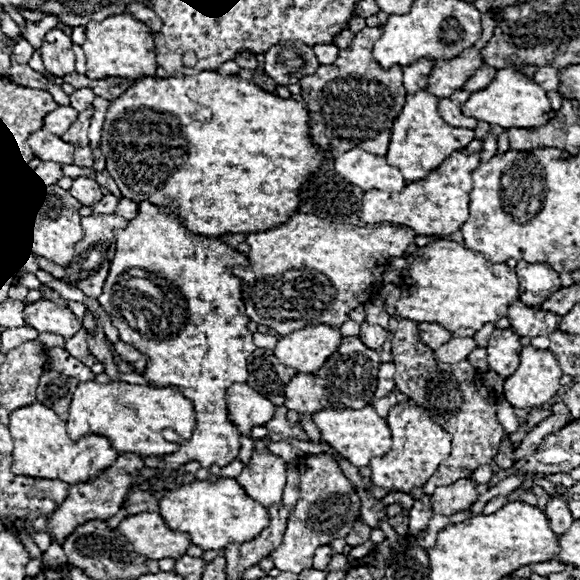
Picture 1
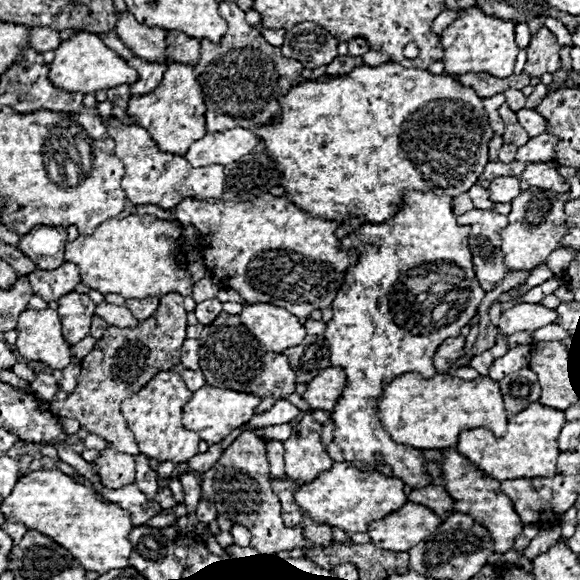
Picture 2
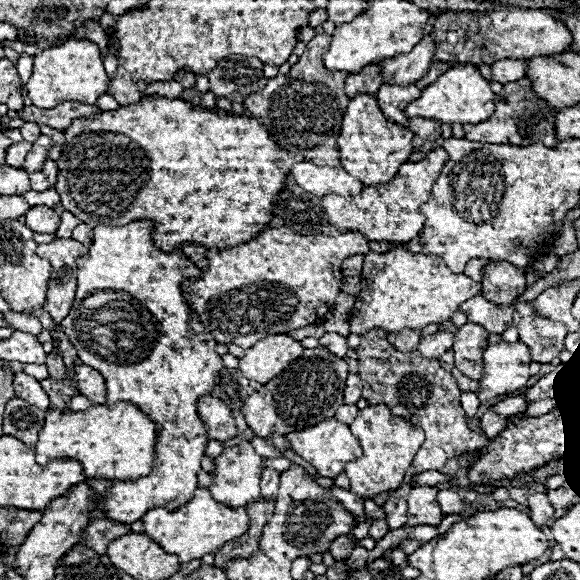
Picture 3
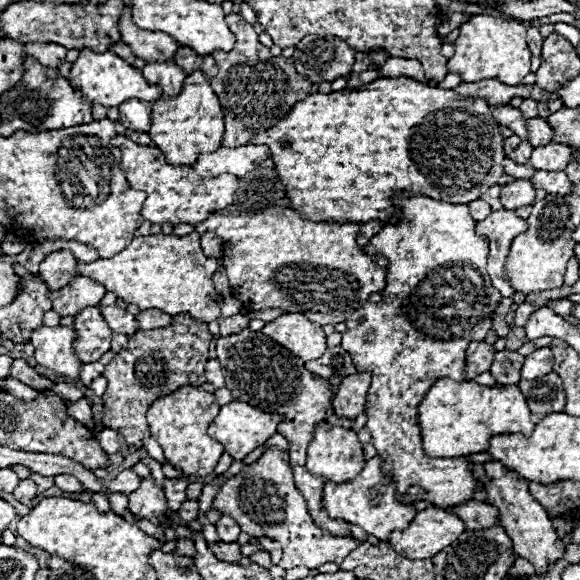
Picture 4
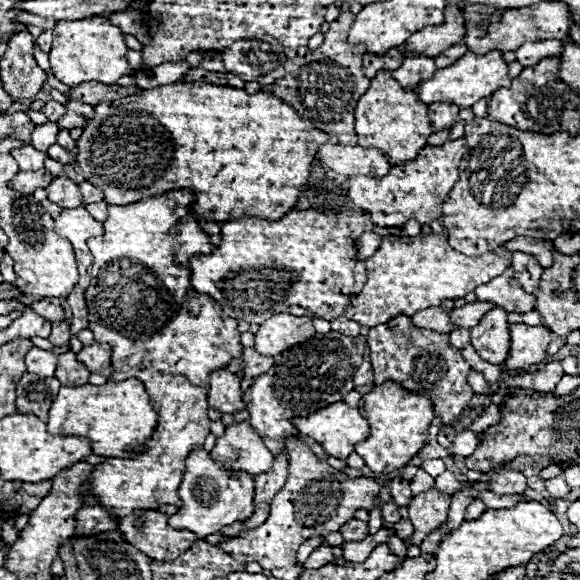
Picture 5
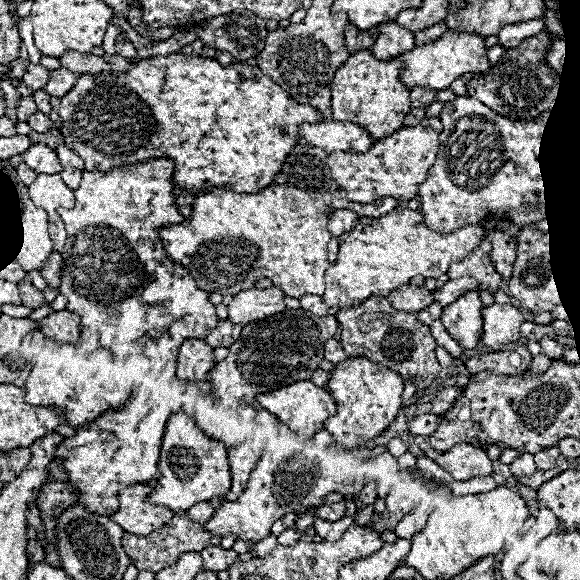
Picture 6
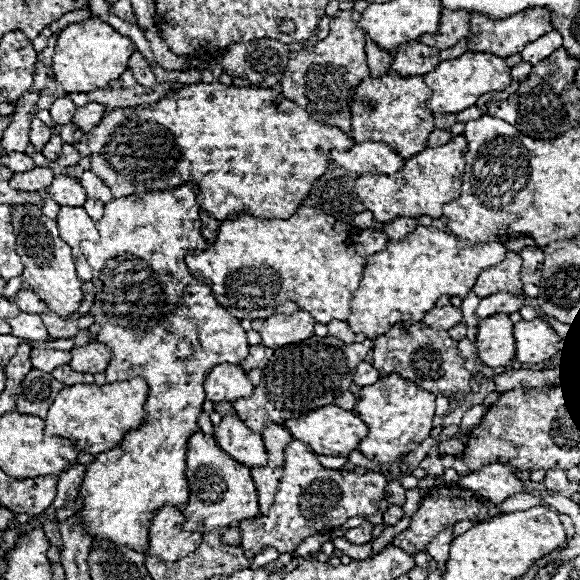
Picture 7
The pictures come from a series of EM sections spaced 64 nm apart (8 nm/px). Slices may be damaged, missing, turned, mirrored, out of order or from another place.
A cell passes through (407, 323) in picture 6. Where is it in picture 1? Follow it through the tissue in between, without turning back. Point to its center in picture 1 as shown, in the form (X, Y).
(453, 396)

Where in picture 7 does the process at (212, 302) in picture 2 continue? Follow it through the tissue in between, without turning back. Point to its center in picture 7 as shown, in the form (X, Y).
(341, 330)

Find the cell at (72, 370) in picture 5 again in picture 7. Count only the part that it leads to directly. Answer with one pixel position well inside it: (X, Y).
(64, 373)

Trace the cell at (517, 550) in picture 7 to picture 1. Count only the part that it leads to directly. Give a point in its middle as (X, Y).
(468, 557)

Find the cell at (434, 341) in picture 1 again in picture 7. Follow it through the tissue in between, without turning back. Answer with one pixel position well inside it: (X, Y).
(445, 318)

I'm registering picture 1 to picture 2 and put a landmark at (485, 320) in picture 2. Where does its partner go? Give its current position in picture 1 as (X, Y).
(94, 324)

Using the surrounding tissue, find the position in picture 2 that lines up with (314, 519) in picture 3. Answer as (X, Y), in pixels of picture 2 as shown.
(228, 486)

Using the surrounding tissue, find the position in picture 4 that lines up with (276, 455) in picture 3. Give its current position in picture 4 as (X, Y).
(292, 435)

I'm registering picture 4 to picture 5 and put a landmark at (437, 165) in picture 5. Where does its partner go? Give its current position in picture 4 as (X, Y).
(142, 165)

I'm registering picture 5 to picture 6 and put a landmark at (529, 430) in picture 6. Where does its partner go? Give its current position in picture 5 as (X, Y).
(562, 447)

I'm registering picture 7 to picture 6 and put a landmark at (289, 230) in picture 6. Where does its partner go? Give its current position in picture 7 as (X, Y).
(316, 255)

